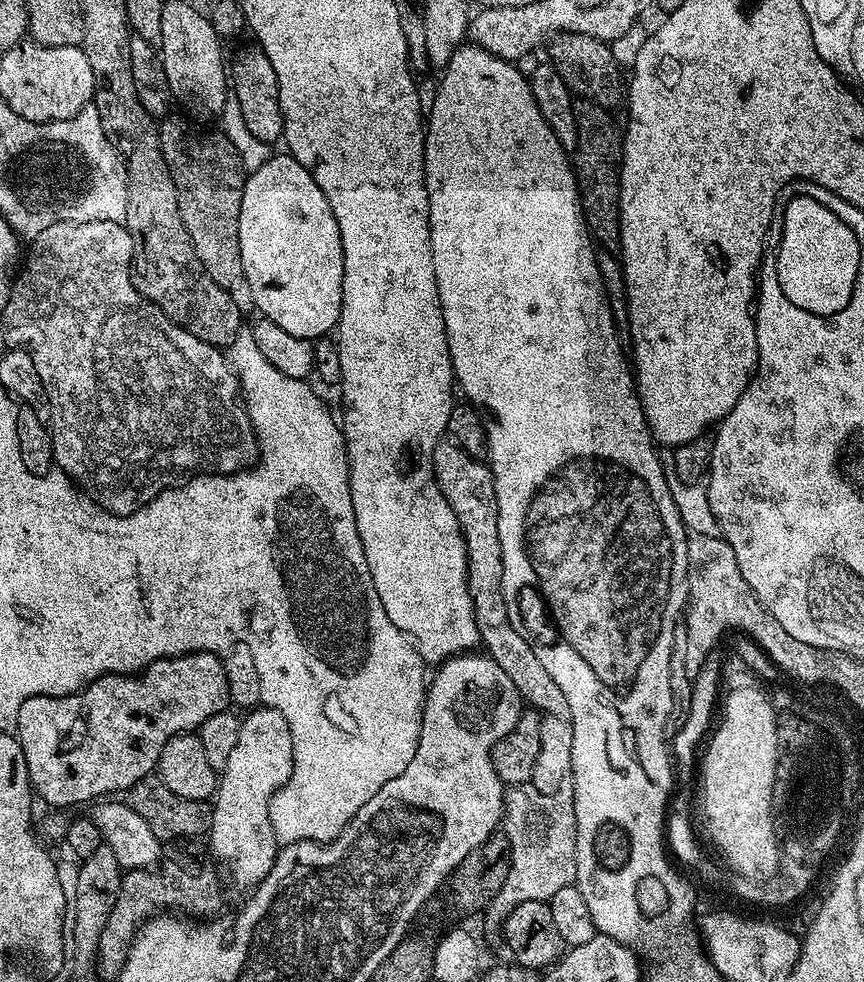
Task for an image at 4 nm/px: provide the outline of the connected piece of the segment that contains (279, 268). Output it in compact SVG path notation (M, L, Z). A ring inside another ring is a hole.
M274 154L262 166L247 173L242 194L242 210L238 218L238 242L242 250L243 280L250 282L256 312L263 319L274 322L294 334L294 338L317 341L327 337L337 327L342 310L342 282L344 281L344 251L334 210L322 194L322 186L314 182L310 170L293 156Z

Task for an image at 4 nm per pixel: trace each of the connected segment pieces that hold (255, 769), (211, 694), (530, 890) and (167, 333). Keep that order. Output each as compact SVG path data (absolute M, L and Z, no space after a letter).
M257 706L240 721L238 743L226 761L226 767L219 773L216 795L212 804L212 827L206 840L212 843L212 852L228 864L228 872L232 880L240 888L251 890L270 874L270 866L274 866L278 841L274 834L274 826L270 826L270 802L273 794L292 776L292 739L290 726L286 726L286 718L278 714L278 710Z
M191 652L185 656L171 656L165 660L156 660L150 667L135 674L127 676L115 674L100 676L93 684L88 684L82 691L75 692L69 696L35 696L34 698L26 698L16 715L14 734L22 746L22 754L26 754L26 768L32 783L33 793L39 799L41 796L46 803L53 804L56 807L53 809L68 810L64 808L70 807L71 804L84 804L87 800L96 802L101 798L111 797L113 794L127 793L128 789L133 788L142 778L153 775L156 772L156 763L162 754L162 746L166 746L166 742L170 738L195 733L202 726L202 722L206 722L206 718L225 711L229 704L228 683L226 682L226 670L224 669L223 659L214 652Z
M571 783L562 785L554 794L542 794L534 786L517 784L504 794L502 835L510 842L510 870L506 882L488 904L486 915L496 926L522 902L549 901L558 890L576 883L576 819Z
M113 218L108 222L54 222L54 226L46 226L46 230L38 233L31 244L32 249L29 252L27 249L22 267L12 282L10 298L2 309L4 336L12 343L9 345L13 349L27 356L32 369L38 374L44 387L46 404L49 404L50 412L56 416L56 452L60 463L91 489L96 511L101 512L101 515L111 516L113 520L131 519L131 516L139 515L139 512L152 507L156 500L166 495L168 488L175 487L177 482L193 474L243 472L255 463L258 456L256 433L252 431L248 411L238 395L232 365L221 349L194 338L194 334L178 327L162 309L149 304L132 285L132 239L119 219Z

